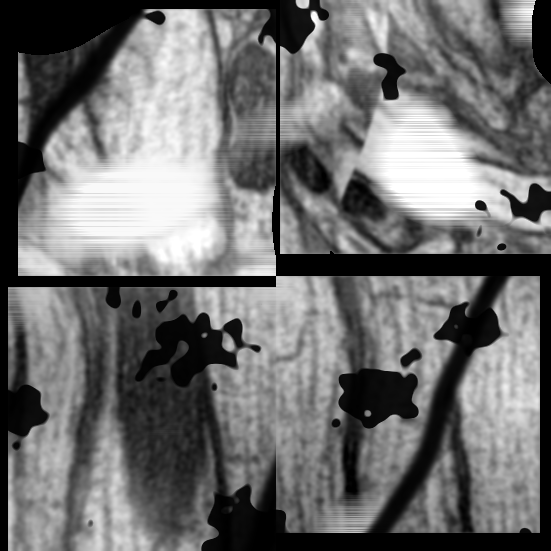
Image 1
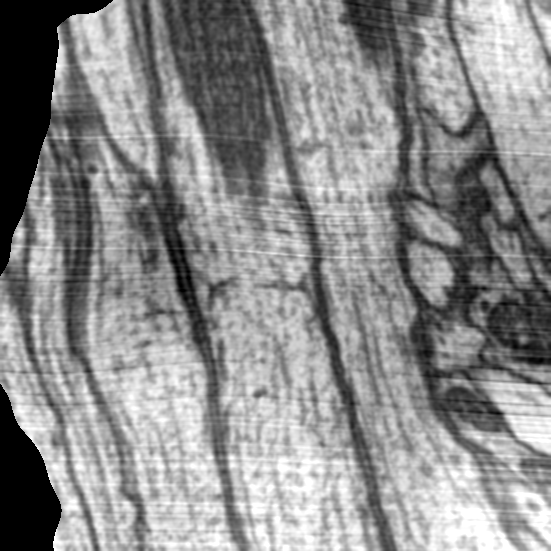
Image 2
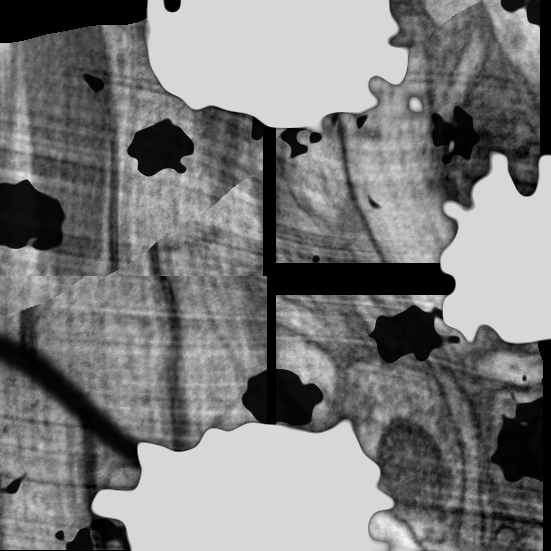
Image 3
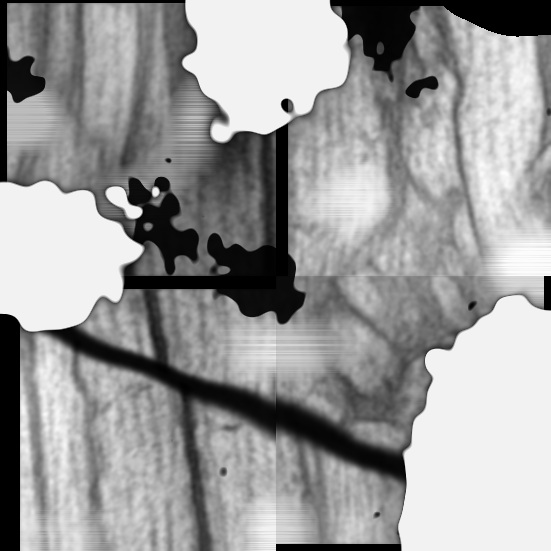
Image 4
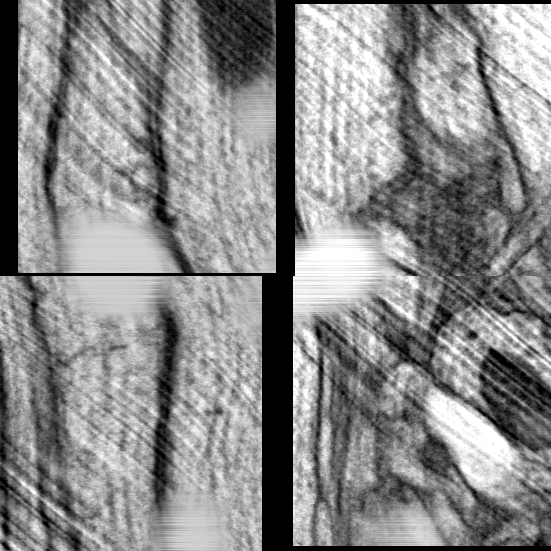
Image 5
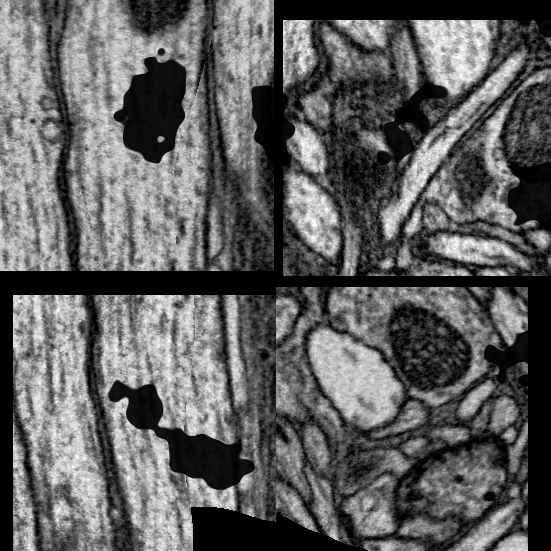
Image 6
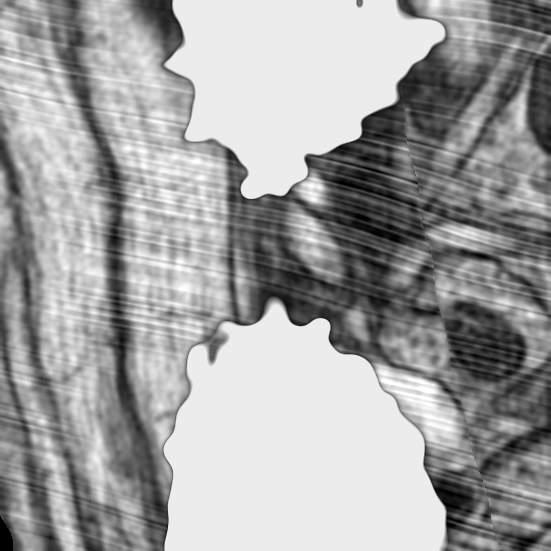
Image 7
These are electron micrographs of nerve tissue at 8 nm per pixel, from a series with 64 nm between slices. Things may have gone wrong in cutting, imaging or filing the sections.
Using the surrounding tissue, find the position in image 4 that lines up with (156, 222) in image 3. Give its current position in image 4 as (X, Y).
(328, 178)

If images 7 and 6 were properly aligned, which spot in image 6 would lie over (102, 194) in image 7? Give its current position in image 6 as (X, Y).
(46, 130)

